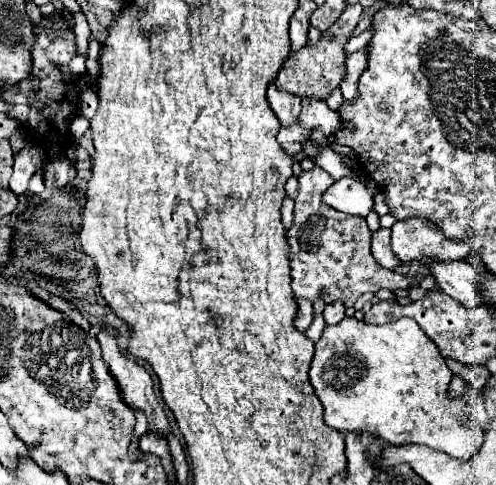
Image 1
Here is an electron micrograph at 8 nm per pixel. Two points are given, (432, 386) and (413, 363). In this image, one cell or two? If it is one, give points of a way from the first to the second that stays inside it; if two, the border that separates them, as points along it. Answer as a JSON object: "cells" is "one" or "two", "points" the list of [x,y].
{"cells":"one","points":[[423,374]]}

